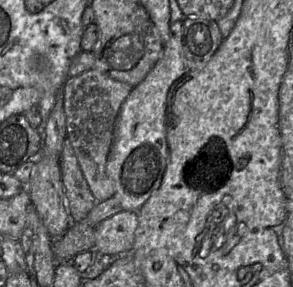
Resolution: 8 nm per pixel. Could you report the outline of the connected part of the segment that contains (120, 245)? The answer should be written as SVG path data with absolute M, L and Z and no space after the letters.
M120 211L95 228L95 248L91 251L111 256L130 254L138 226L138 212Z

